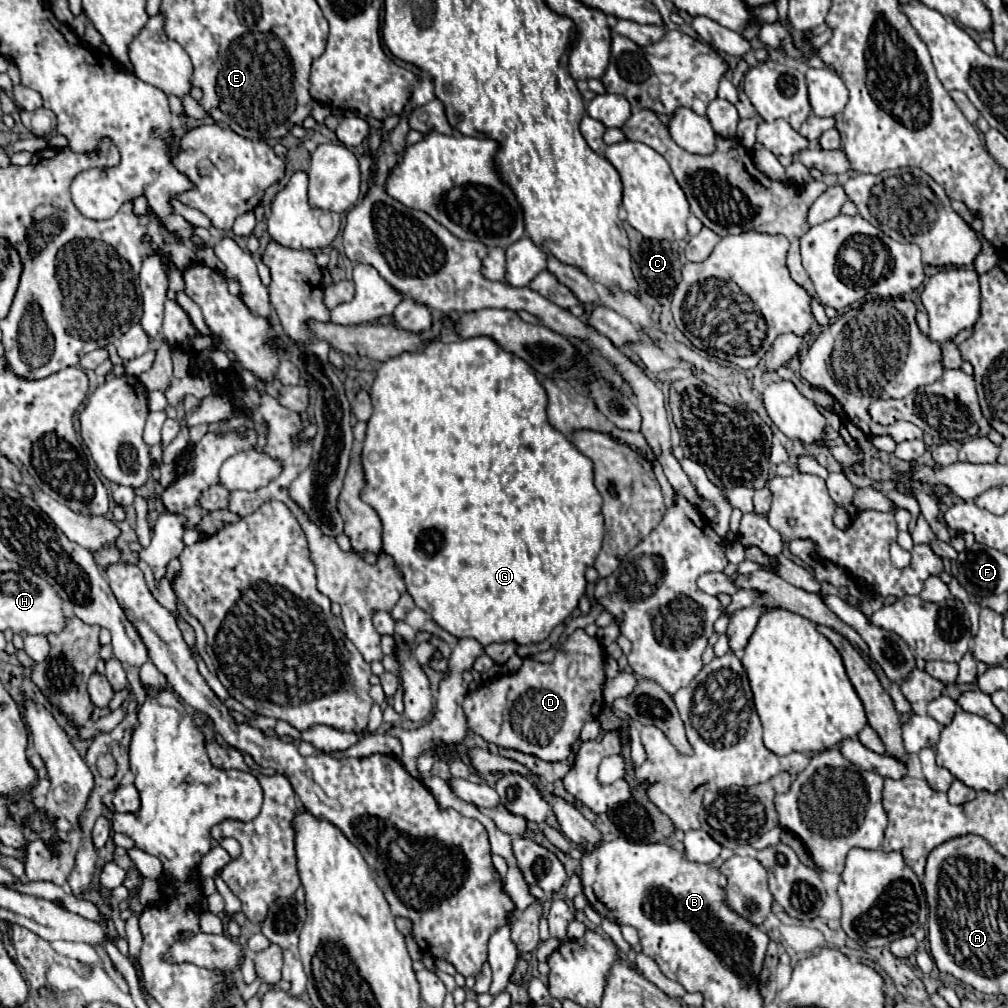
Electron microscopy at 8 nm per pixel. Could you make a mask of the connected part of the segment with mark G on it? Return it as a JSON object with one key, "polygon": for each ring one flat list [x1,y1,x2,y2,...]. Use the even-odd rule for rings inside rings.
{"polygon":[[473,337,453,343,431,341,421,353,401,353,377,365,377,375,371,385,371,403,373,415,367,423,367,437,363,441,363,471,367,481,361,499,377,511,383,523,383,551,395,557,395,565,401,569,407,593,413,597,415,605,429,613,447,633,457,639,473,637,485,647,505,641,515,641,519,645,545,641,549,633,577,609,585,593,585,569,595,563,601,551,603,515,601,495,593,485,593,463,577,451,563,433,547,423,547,393,537,381,535,371,513,353,501,349,491,337],[429,455,433,459,431,463,425,461]]}

